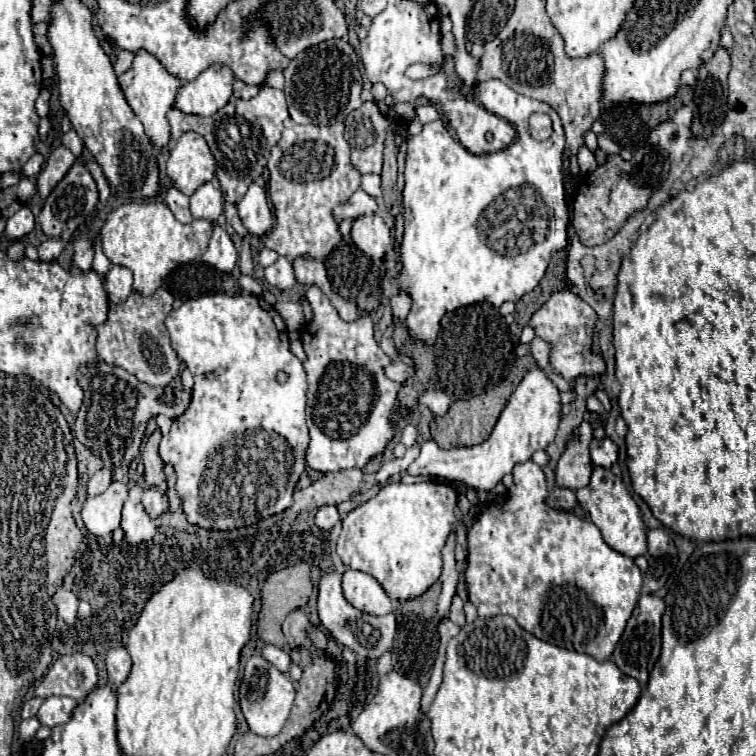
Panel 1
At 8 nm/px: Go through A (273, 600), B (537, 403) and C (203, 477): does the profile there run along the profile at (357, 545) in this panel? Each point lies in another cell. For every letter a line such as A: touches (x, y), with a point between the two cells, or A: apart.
A: apart
B: touches (442, 480)
C: apart

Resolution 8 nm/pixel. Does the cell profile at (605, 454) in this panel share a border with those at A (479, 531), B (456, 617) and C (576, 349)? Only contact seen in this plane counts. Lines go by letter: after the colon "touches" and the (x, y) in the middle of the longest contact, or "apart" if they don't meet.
A: apart
B: apart
C: apart

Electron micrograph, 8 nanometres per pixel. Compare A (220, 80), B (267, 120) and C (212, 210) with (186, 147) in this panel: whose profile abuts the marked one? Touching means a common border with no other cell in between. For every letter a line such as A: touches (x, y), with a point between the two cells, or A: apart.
A: apart
B: touches (207, 144)
C: touches (200, 186)

